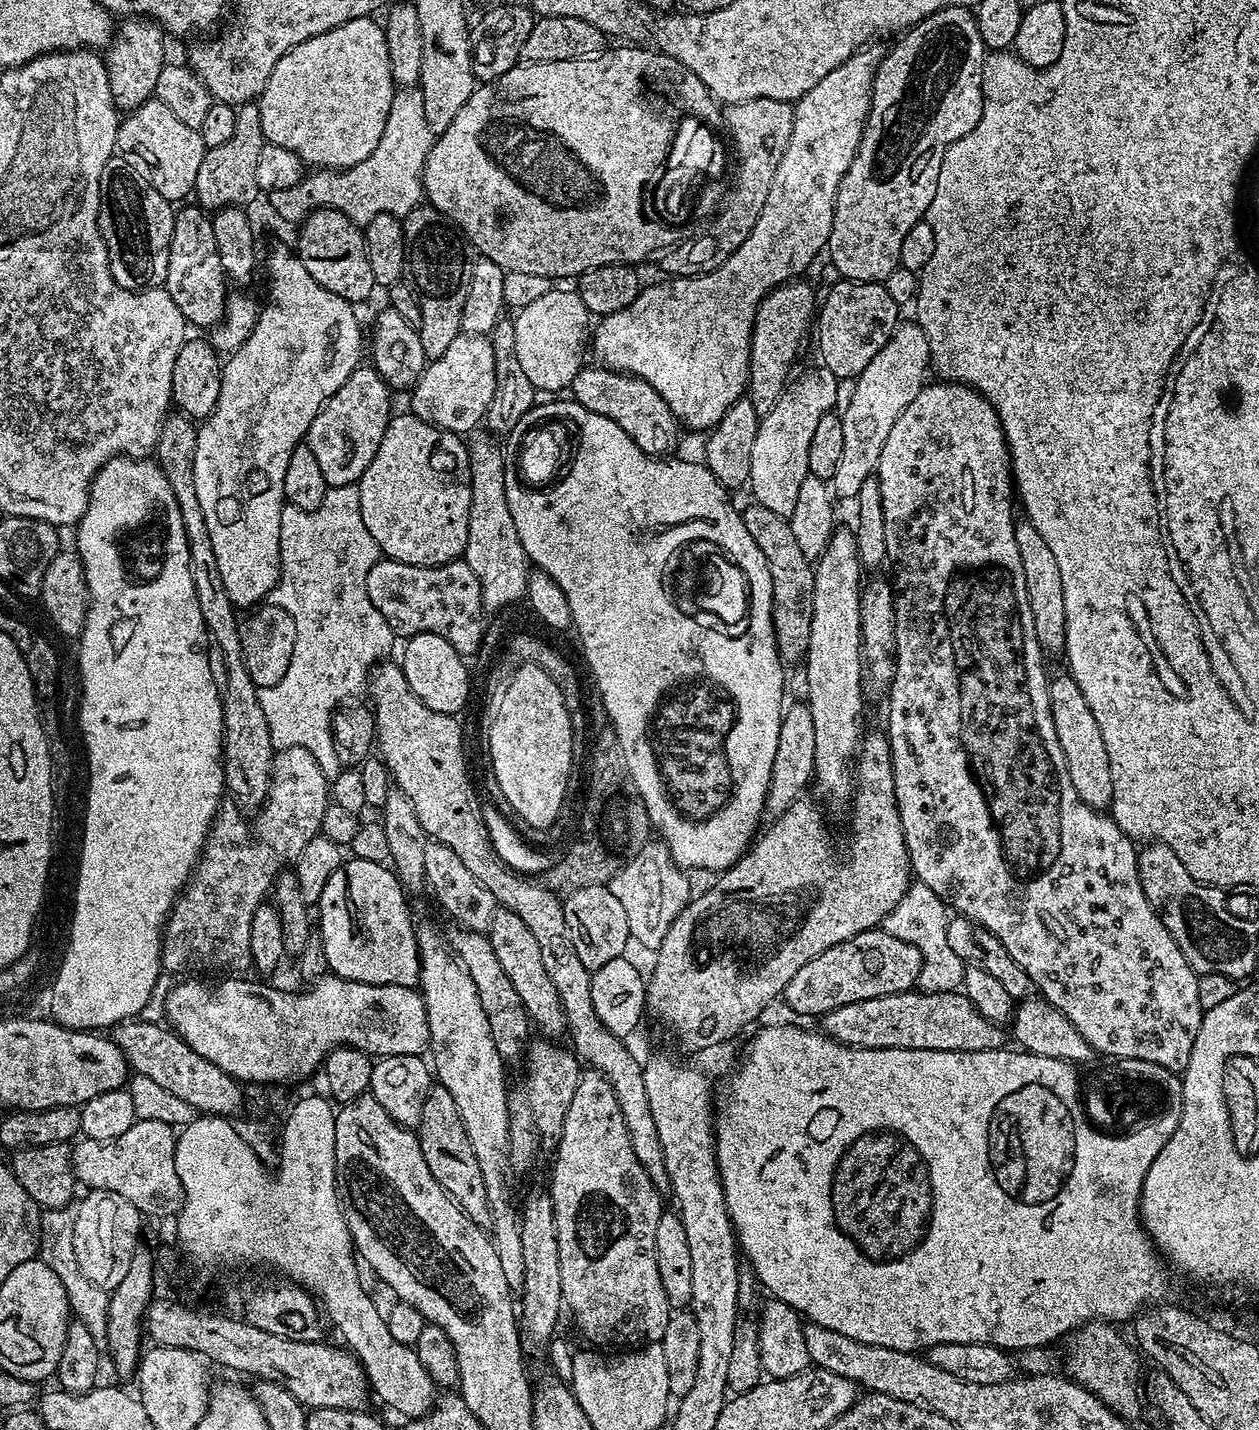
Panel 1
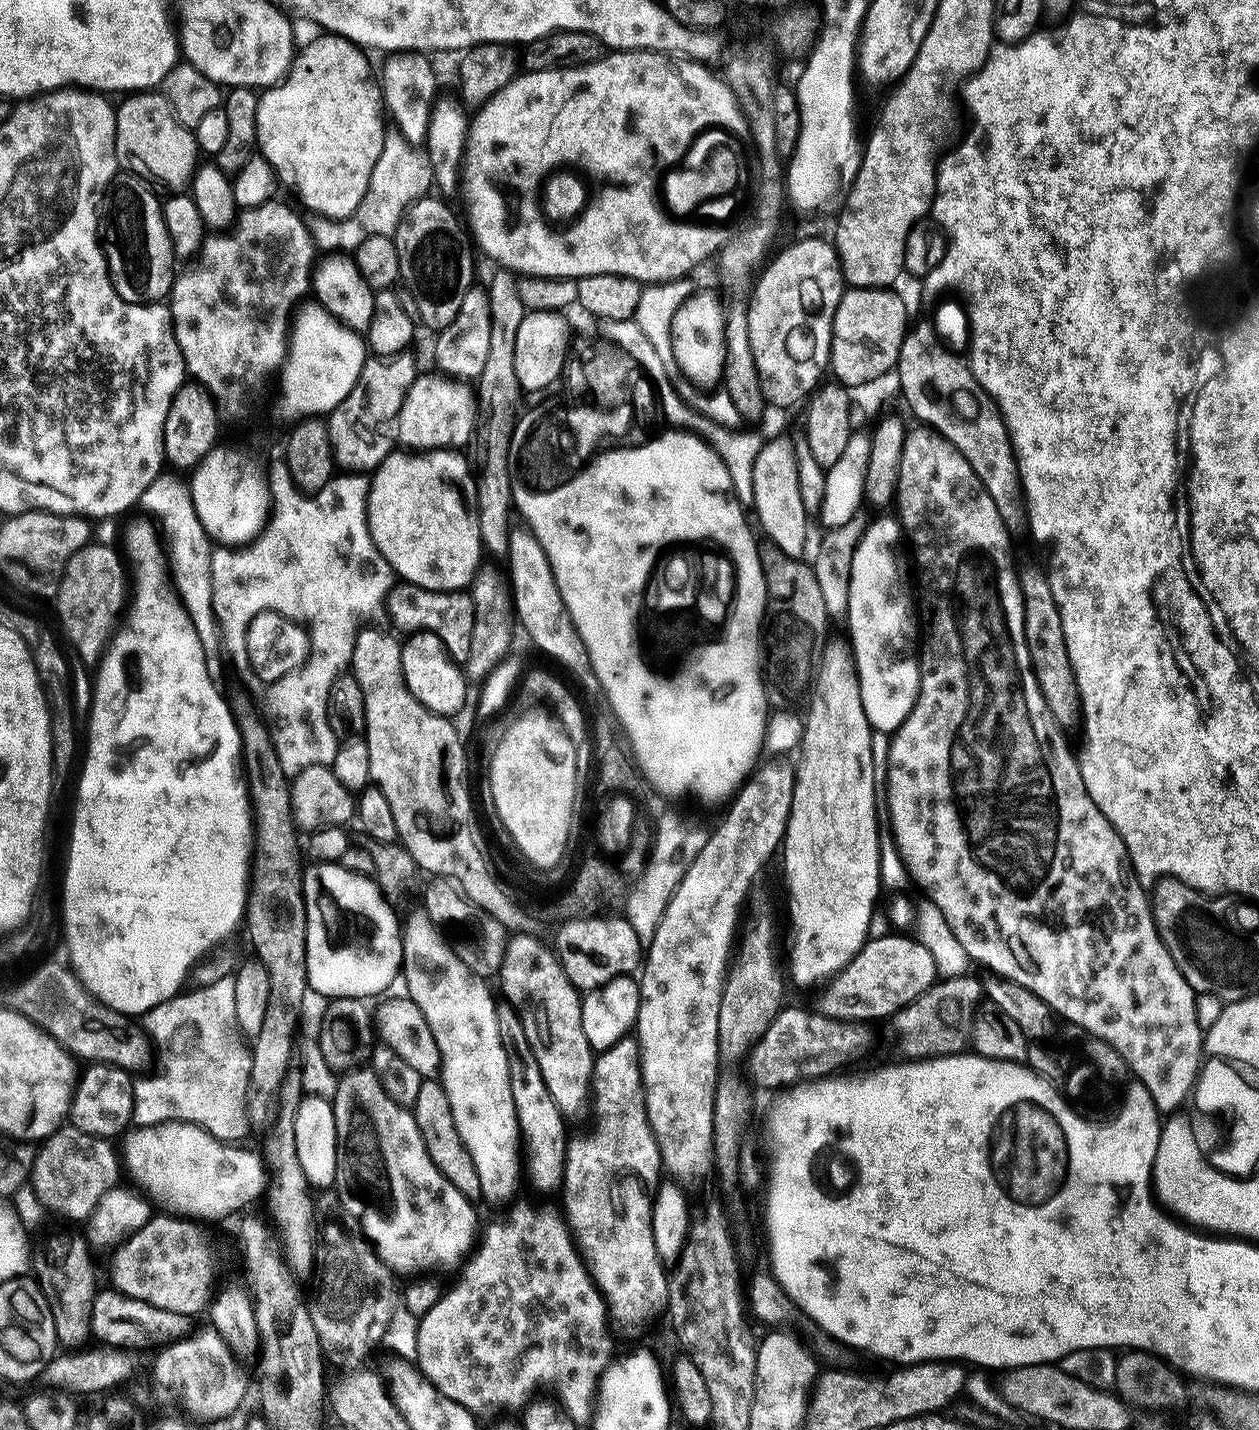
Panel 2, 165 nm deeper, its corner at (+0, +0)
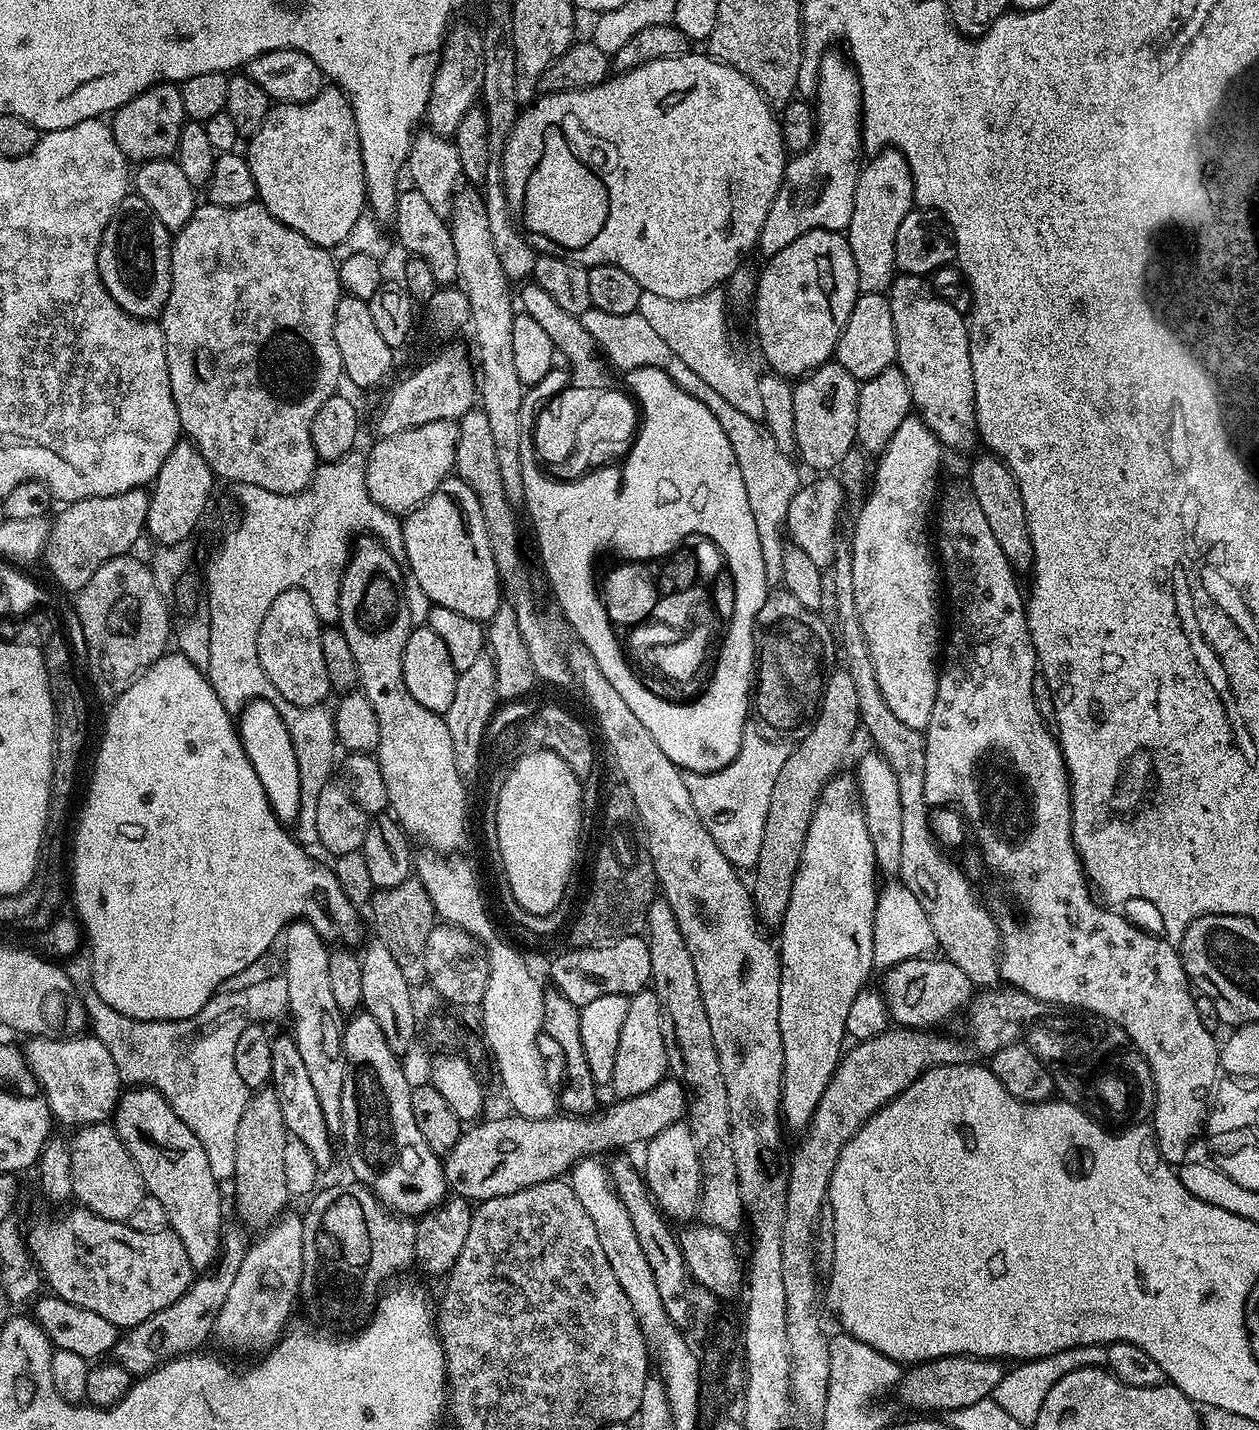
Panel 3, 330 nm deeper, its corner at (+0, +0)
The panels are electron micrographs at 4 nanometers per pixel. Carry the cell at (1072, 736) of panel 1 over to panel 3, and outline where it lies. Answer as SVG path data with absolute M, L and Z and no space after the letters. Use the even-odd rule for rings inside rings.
M983 455L969 466L967 487L974 494L978 506L982 506L982 514L986 514L986 523L990 526L1002 554L1006 554L1006 558L1017 573L1027 573L1032 566L1032 539L1028 533L1026 510L1022 506L1018 482L999 456Z

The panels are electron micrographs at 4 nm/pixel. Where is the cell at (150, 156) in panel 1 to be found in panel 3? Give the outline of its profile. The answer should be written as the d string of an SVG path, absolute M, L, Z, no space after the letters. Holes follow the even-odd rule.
M172 82L152 85L142 94L130 98L130 102L123 104L110 116L114 142L118 142L118 150L122 150L124 159L129 162L167 160L175 157L178 134L182 134L185 123L182 94L179 87Z

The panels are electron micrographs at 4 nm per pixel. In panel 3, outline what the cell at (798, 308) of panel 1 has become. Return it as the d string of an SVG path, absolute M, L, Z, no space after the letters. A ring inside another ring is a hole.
M810 230L806 234L802 234L802 238L794 238L794 242L790 242L790 246L786 246L786 250L782 250L778 254L774 254L767 261L768 265L764 268L764 273L759 273L756 281L756 294L754 304L756 303L756 336L760 339L760 352L764 355L764 360L769 364L771 371L777 376L785 378L803 378L810 372L821 368L823 364L829 363L833 359L836 351L836 343L842 334L842 330L846 326L846 322L850 318L850 310L854 310L854 302L857 296L861 295L860 283L858 282L858 270L854 266L854 254L848 245L848 238L844 232L831 232L830 230Z

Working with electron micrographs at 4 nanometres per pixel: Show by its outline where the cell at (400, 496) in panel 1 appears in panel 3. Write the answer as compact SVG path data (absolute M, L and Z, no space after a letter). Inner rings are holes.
M450 474L430 498L403 517L402 523L407 571L412 571L417 586L432 599L431 603L438 608L458 610L466 618L492 620L502 603L502 585L488 537L488 523L482 518L482 506L478 506L474 490L459 476Z

